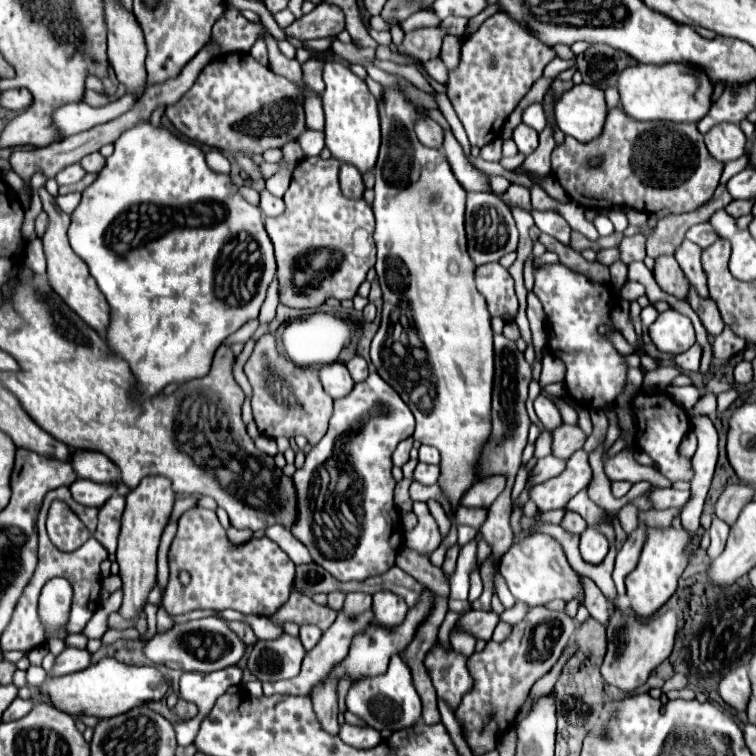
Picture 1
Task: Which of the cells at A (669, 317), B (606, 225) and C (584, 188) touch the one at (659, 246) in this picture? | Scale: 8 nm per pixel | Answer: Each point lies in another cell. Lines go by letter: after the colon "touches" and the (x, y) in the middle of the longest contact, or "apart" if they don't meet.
A: apart
B: apart
C: touches (685, 212)

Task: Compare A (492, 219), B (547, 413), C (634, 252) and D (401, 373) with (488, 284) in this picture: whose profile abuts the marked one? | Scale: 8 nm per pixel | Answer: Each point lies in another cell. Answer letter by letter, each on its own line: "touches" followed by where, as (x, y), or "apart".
A: touches (487, 263)
B: apart
C: apart
D: touches (481, 293)

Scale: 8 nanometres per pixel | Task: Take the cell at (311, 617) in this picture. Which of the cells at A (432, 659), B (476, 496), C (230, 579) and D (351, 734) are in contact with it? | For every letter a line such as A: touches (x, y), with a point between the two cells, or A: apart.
A: apart
B: apart
C: touches (283, 604)
D: apart

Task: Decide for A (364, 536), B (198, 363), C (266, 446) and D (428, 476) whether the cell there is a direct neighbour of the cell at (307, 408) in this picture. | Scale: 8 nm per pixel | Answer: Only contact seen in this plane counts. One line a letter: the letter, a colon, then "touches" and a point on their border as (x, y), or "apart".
A: touches (328, 424)
B: apart
C: touches (268, 436)
D: apart

